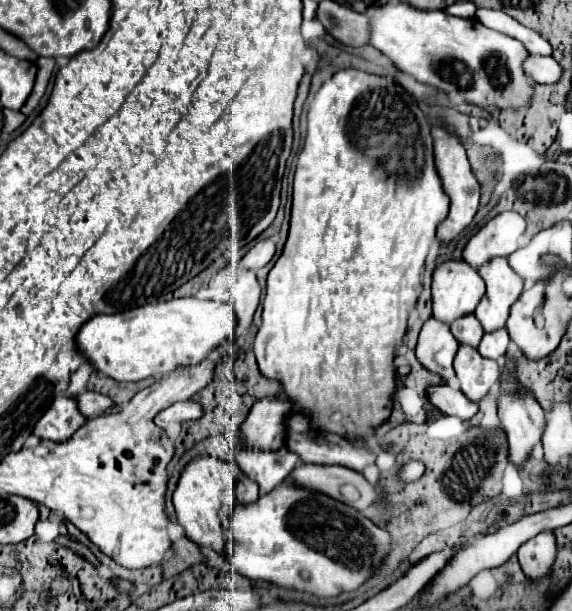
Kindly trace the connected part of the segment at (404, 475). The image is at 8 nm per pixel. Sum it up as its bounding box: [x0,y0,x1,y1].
[397,461,425,483]

